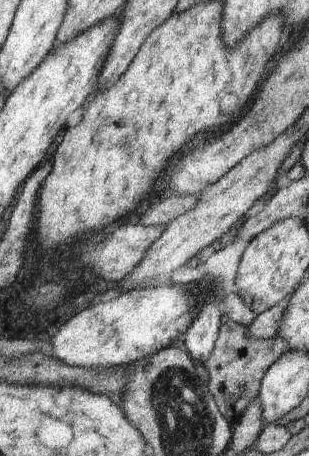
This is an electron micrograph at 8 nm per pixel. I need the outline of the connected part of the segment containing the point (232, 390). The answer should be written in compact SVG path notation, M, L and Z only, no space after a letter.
M229 319L219 326L214 348L203 365L208 373L207 389L213 396L218 412L231 427L234 426L250 399L258 395L263 374L287 350L287 342L281 336L260 340L250 336L245 326Z

